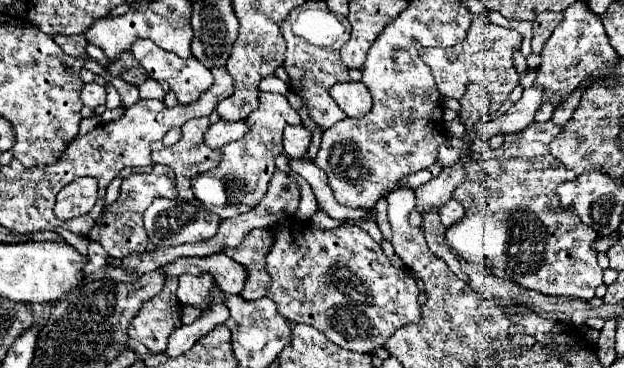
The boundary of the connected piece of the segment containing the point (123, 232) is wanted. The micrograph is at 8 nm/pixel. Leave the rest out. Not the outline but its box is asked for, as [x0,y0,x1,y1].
[86,166,178,258]

